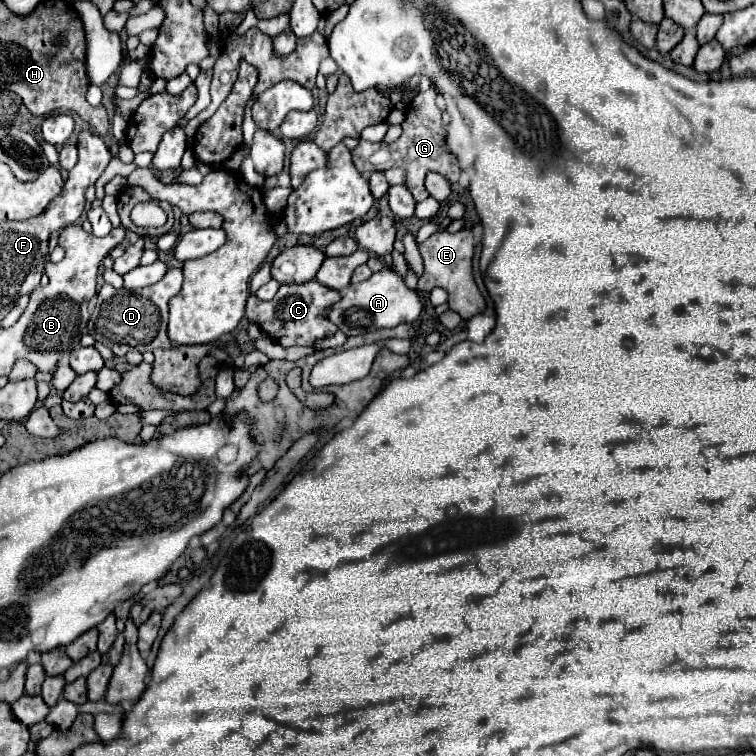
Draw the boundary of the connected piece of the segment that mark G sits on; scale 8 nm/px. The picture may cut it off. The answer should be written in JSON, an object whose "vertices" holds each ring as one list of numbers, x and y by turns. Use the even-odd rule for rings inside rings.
{"vertices":[[431,88,427,92,419,92,405,110,403,120,403,134,395,142,365,142,361,140,359,146,353,150,353,162,359,172,375,172,381,170,381,166,395,166,403,168,405,174,405,186,415,196,417,202,425,200,429,192,425,190,425,176,427,172,461,172,459,162,453,158,453,154,445,148,445,126,443,126,443,110,435,104,437,90],[439,166,439,168,437,168],[441,166,447,166,441,170]]}

